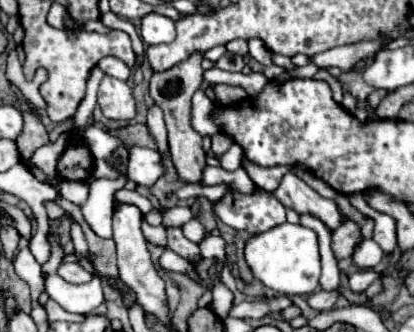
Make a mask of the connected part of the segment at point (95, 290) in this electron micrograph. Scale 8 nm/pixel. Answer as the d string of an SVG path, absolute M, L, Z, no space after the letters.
M55 232L49 234L51 242L51 258L47 264L41 266L41 272L45 274L45 290L47 294L67 312L75 314L91 314L97 306L103 304L103 284L97 277L85 284L75 285L65 282L57 274L57 266L63 258L63 248L59 246L59 238Z

